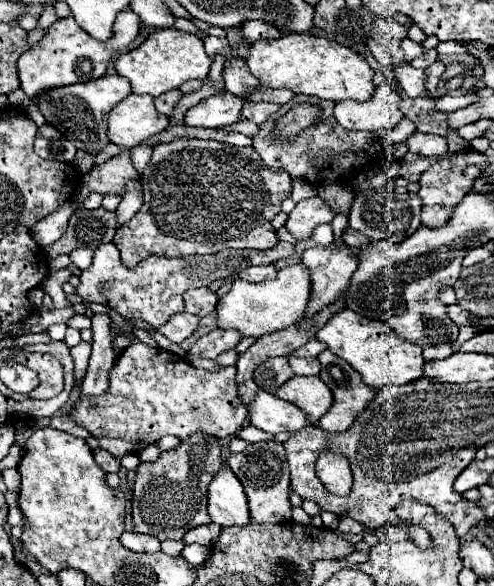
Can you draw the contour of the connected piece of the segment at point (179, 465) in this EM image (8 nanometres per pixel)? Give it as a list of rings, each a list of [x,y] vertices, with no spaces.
[[[196,433],[176,449],[162,453],[154,463],[140,463],[134,481],[132,523],[134,531],[154,535],[158,541],[182,539],[192,527],[210,523],[206,511],[206,487],[216,469],[224,467],[222,441]]]

